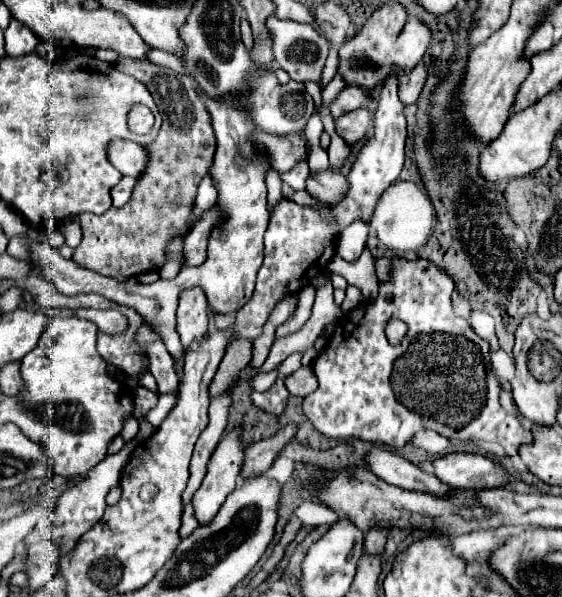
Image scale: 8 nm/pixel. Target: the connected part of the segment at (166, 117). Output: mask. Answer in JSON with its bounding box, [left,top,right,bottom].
[71,58,217,280]

